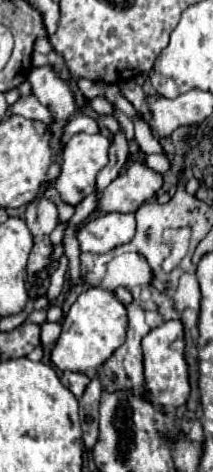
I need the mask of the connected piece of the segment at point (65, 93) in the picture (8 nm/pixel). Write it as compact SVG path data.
M50 67L32 69L32 73L28 75L28 81L32 83L32 93L38 97L38 101L46 105L56 117L56 123L50 125L52 135L62 137L64 121L78 113L70 83L62 81Z

